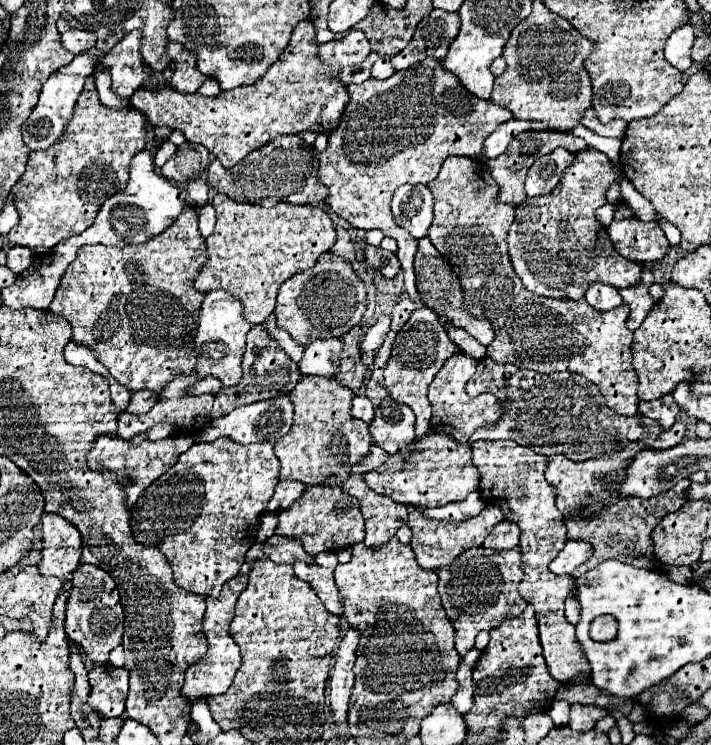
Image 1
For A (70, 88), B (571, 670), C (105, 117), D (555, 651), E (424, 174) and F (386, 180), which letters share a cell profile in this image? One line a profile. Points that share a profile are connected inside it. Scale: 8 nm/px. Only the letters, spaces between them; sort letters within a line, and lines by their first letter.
A
B D
C
E F

